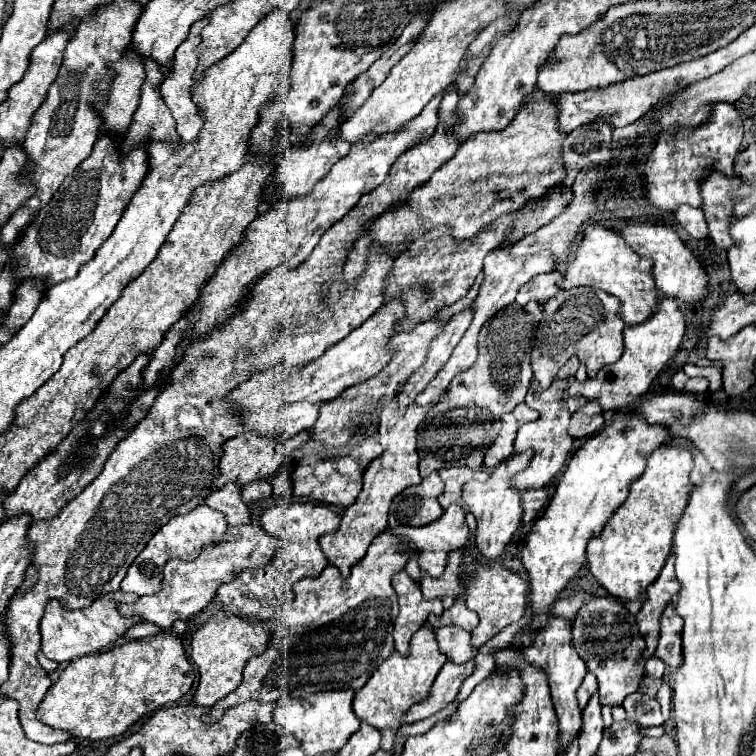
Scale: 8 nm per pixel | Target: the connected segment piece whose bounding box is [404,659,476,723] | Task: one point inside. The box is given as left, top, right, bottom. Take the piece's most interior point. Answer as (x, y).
(447, 684)

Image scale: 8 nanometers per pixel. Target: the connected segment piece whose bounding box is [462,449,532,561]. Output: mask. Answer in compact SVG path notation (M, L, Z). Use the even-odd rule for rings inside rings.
M528 449L526 453L520 455L512 455L508 457L504 463L500 463L498 467L492 469L492 475L486 483L480 481L468 481L462 489L462 501L470 507L470 511L474 513L476 521L478 521L478 529L476 529L476 547L478 551L486 557L486 559L498 559L500 553L504 551L504 547L508 545L510 537L514 535L514 531L520 527L520 517L522 517L522 507L520 507L520 491L516 491L510 481L514 479L516 473L524 471L528 467L532 459L532 451Z

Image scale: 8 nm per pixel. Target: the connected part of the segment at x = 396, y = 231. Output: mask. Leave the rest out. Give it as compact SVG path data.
M534 89L504 131L488 131L468 139L426 185L410 193L406 205L376 219L372 229L358 239L356 249L350 253L344 267L344 281L354 285L358 275L364 273L368 243L376 241L396 249L406 239L418 239L436 225L450 225L456 239L466 239L474 237L480 227L486 227L486 223L492 223L500 215L518 211L528 199L540 197L548 187L566 179L562 143L564 135L560 135L556 123L552 95Z

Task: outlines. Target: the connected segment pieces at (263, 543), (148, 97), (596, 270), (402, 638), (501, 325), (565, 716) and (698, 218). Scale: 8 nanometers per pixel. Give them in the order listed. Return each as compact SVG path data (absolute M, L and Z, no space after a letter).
M240 525L236 539L218 543L214 547L206 547L198 559L194 559L190 563L180 561L180 559L168 561L164 567L162 589L152 597L140 597L132 605L120 605L120 613L140 615L142 619L146 619L162 629L172 629L174 621L178 621L178 619L188 621L192 615L206 609L206 605L214 599L216 589L222 583L232 581L238 571L248 569L248 567L256 567L256 569L266 567L266 563L278 553L278 549L280 549L280 541L276 537L268 535L260 525Z
M144 59L144 67L146 67L146 79L142 85L142 97L134 113L134 119L128 127L128 133L122 141L124 151L130 151L136 143L148 143L148 141L178 143L180 141L180 135L176 133L174 117L170 115L158 91L158 85L162 83L164 77L162 67L152 59Z
M592 225L588 227L572 265L564 271L564 281L560 283L562 289L572 289L572 287L596 287L602 289L610 295L616 295L622 301L622 319L626 325L640 325L644 319L650 319L656 313L656 303L658 299L658 289L652 279L652 259L636 255L632 247L626 245L626 241L612 229Z
M400 571L392 577L392 587L398 595L400 613L394 621L394 643L400 655L408 653L412 635L428 621L428 615L438 615L444 611L440 599L424 601L420 587L408 577L406 571Z
M530 301L526 307L512 303L484 323L480 329L476 363L452 379L440 403L430 407L424 421L418 425L422 477L444 467L482 467L482 451L486 451L496 441L496 435L500 435L502 415L514 411L514 407L524 401L530 387L530 353L542 315L542 305L536 301Z
M552 617L552 619L548 619L546 627L536 631L536 635L532 639L528 639L528 637L524 639L524 643L526 643L524 659L528 659L528 663L532 663L534 667L540 667L548 675L552 703L554 703L556 717L558 717L558 753L560 755L566 755L570 743L578 737L578 731L580 731L582 713L578 709L576 691L578 691L578 687L586 675L586 663L580 659L578 651L570 643L570 639L572 639L572 627L570 625L572 625L570 619Z
M682 205L682 207L676 211L676 219L678 219L678 223L680 223L694 239L706 239L706 237L708 237L708 225L706 225L706 219L704 219L702 209L694 209L694 207Z

